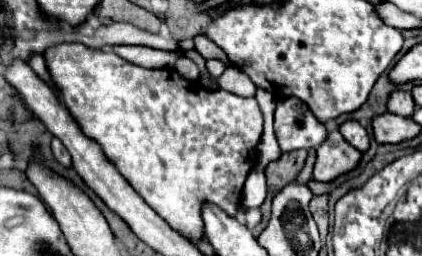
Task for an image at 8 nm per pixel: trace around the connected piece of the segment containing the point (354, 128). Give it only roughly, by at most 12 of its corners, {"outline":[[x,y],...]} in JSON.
{"outline":[[357,120],[339,126],[343,138],[359,152],[369,148],[369,136]]}

